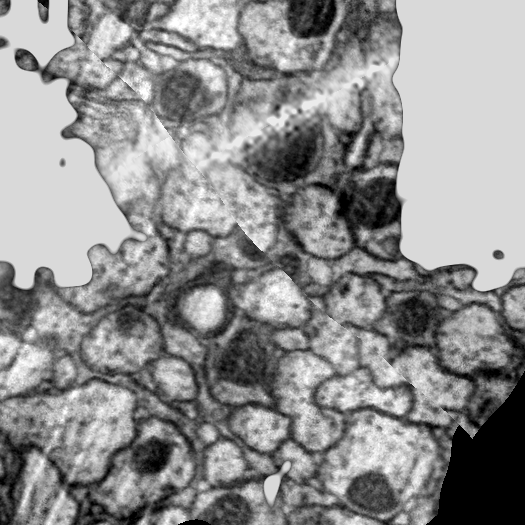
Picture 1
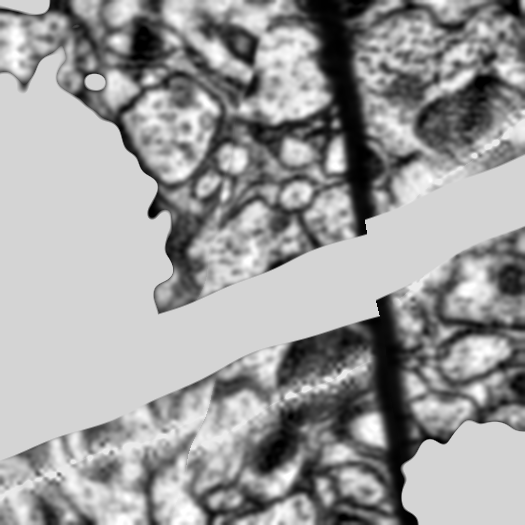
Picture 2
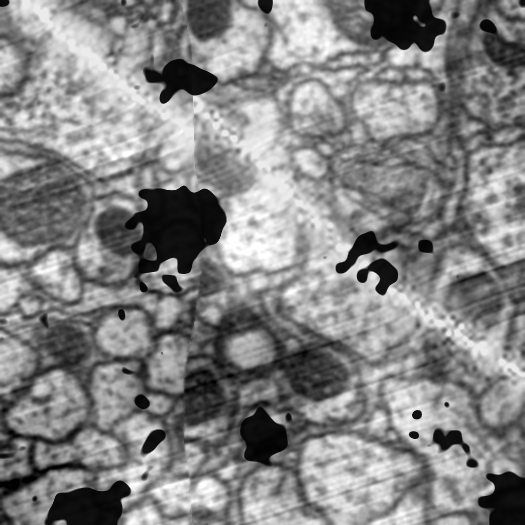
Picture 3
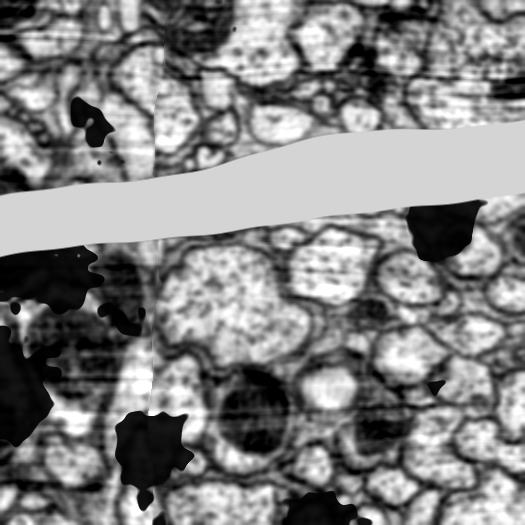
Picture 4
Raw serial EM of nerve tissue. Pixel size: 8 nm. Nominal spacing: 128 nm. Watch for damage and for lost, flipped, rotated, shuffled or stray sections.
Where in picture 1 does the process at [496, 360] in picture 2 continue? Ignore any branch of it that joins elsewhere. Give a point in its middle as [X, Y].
[355, 300]

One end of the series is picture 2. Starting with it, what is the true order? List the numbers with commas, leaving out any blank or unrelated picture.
2, 4, 3, 1

